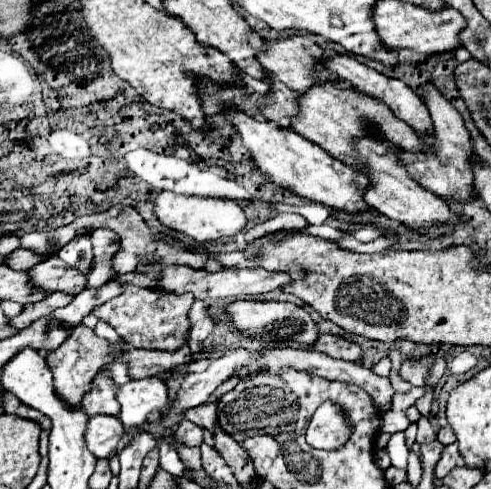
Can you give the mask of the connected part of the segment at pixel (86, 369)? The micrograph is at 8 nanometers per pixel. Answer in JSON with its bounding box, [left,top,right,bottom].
[46,323,126,405]

